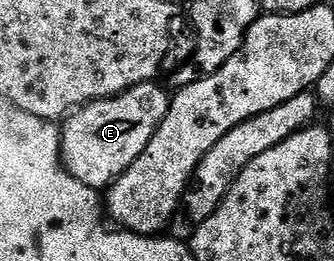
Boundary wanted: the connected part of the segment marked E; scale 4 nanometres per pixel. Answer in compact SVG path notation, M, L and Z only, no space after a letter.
M147 81L116 97L83 105L62 125L60 156L64 168L74 175L74 179L86 183L86 187L107 190L138 159L138 155L146 151L150 139L154 139L154 131L158 131L162 119L166 119L169 100L169 90L164 90L160 83Z

